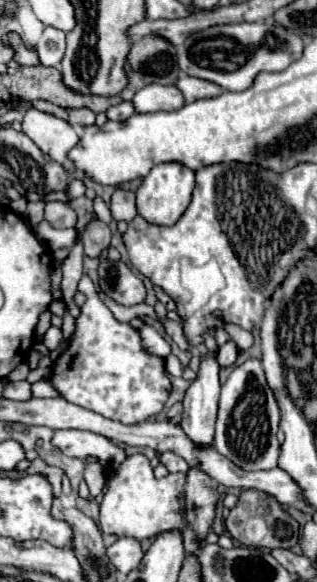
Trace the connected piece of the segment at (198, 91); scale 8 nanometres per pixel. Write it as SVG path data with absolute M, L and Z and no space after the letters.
M181 76L177 80L177 88L183 92L187 104L191 104L193 100L221 96L221 92L223 92L223 88L219 84L213 84L213 82L201 80L201 78L191 78L191 76Z

